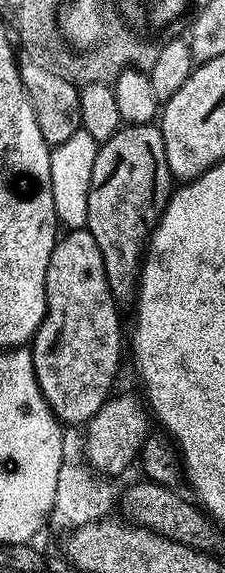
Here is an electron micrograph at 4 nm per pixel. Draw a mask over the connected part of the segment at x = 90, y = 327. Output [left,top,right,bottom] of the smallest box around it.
[30,229,119,426]

